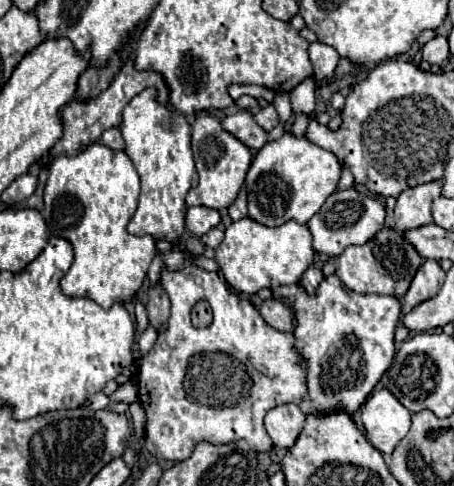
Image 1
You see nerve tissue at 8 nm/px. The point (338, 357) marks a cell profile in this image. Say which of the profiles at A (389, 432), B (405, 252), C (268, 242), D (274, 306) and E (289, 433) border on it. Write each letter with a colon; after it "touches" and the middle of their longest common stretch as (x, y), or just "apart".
A: touches (364, 401)
B: touches (364, 293)
C: touches (285, 284)
D: touches (288, 308)
E: touches (301, 410)

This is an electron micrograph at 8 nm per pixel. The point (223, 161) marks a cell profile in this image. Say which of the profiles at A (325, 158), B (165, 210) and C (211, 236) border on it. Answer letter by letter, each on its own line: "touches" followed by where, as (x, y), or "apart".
A: touches (248, 168)
B: touches (194, 165)
C: apart

